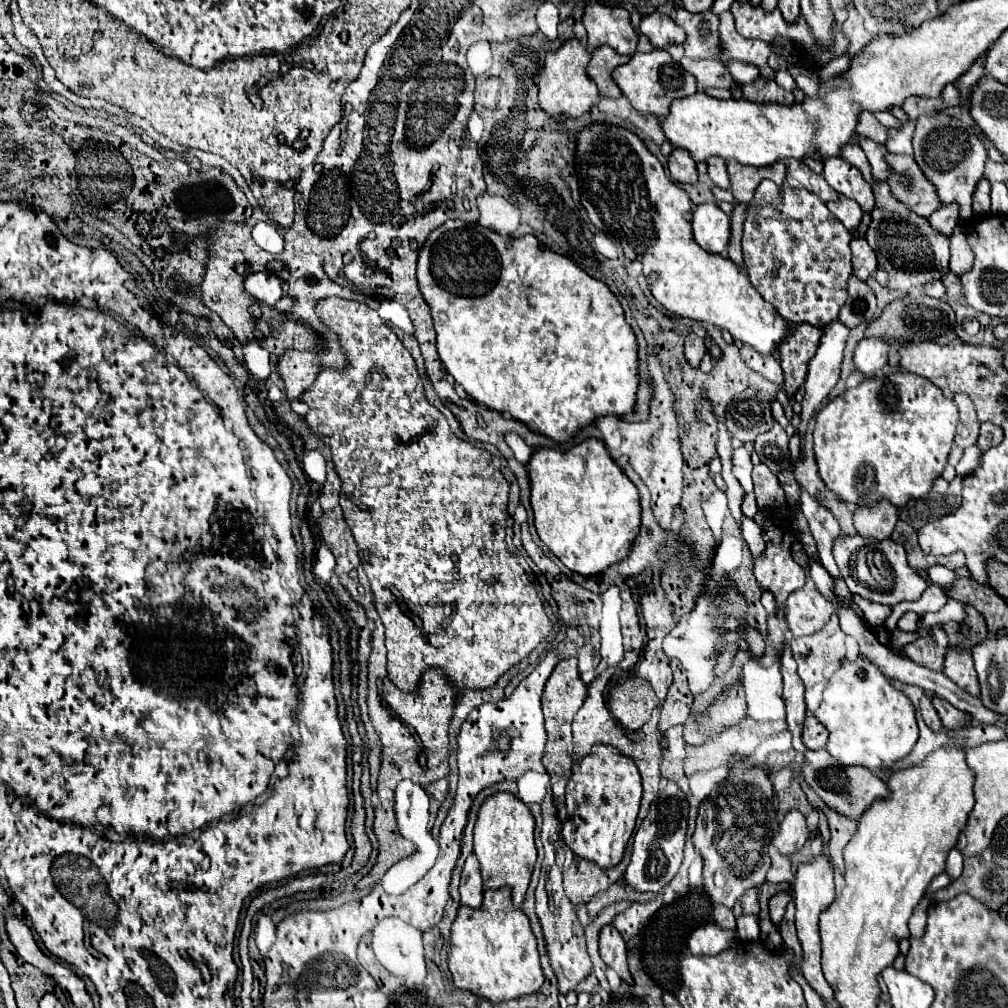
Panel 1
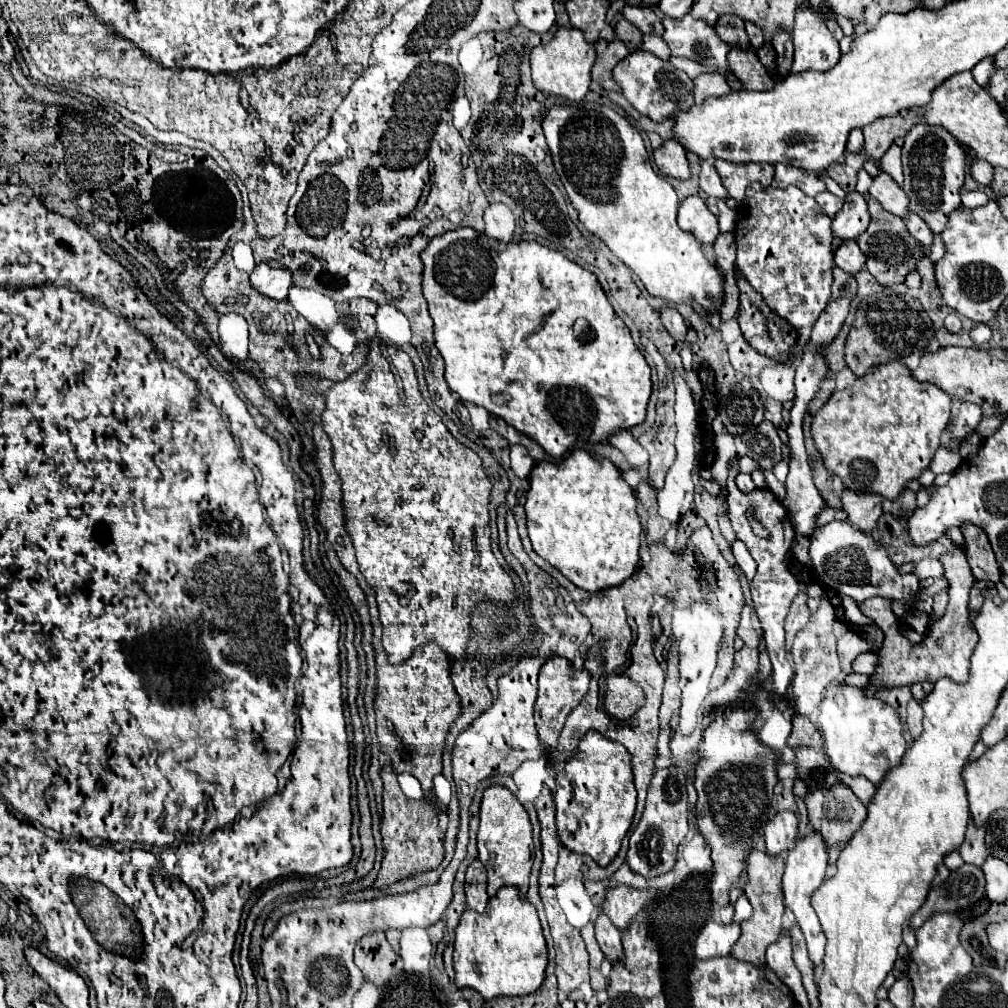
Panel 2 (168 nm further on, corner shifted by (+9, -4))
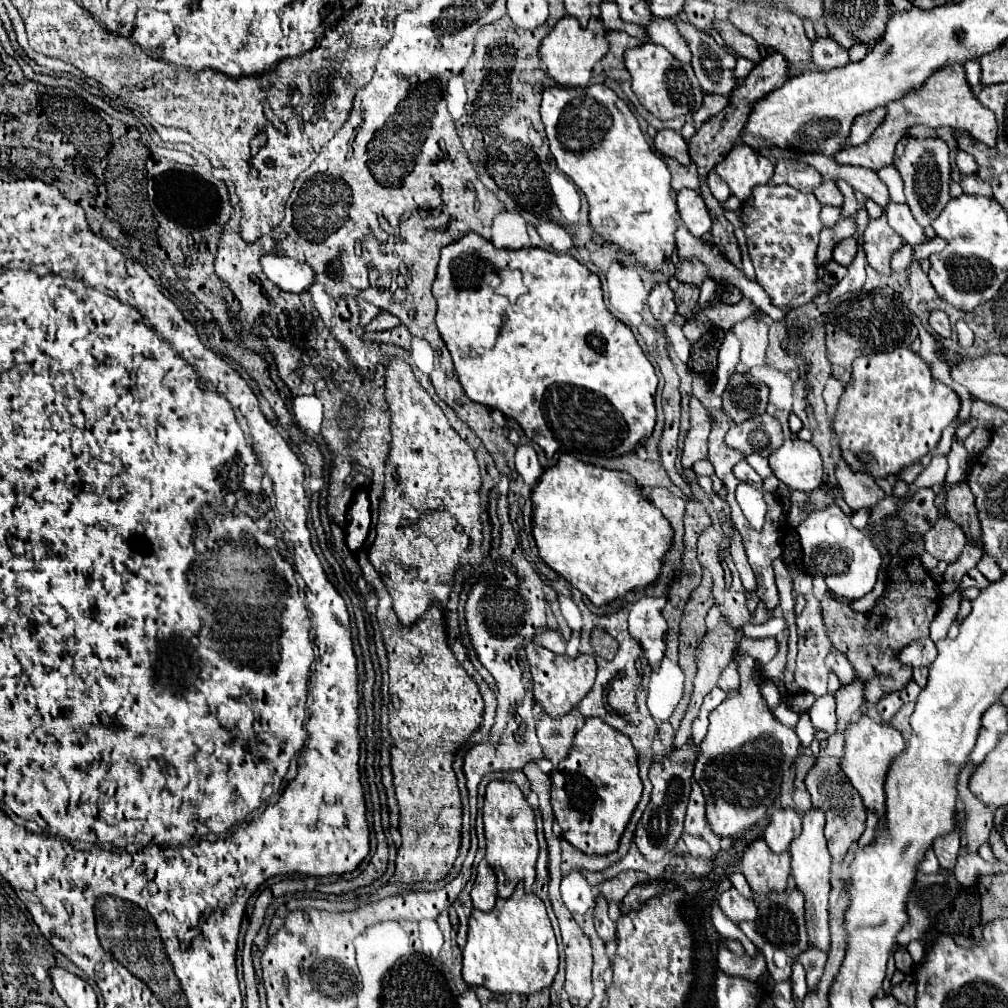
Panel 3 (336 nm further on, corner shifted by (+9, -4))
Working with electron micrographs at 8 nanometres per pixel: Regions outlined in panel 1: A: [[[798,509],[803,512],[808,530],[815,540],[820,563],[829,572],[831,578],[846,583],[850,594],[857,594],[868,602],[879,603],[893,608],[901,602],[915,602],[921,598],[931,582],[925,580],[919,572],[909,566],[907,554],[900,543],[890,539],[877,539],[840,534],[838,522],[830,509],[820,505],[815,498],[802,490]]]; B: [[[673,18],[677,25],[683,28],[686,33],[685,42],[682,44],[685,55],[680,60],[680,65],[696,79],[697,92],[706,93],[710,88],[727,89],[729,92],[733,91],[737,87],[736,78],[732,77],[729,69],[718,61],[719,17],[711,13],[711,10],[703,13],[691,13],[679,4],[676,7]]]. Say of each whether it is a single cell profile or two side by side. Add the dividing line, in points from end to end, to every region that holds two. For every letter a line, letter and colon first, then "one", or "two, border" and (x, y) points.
A: two, border (839, 533), (833, 543), (832, 555), (842, 580)
B: two, border (684, 57), (687, 56), (691, 59), (717, 59)

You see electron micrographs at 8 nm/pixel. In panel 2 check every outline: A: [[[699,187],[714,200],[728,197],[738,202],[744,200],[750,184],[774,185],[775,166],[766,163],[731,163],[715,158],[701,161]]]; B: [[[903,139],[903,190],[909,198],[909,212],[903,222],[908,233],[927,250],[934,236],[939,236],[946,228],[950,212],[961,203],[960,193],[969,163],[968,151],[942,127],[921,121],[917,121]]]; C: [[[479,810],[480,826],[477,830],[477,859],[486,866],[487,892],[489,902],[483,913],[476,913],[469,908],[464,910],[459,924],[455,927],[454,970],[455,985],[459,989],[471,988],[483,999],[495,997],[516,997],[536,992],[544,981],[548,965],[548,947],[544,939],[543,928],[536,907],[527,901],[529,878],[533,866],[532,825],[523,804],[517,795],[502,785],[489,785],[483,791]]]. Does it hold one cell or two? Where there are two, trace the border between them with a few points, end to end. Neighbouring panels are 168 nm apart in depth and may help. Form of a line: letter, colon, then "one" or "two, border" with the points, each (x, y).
A: two, border (713, 160), (714, 168), (729, 196)
B: two, border (909, 212), (916, 213), (935, 235)
C: two, border (525, 897), (514, 886), (506, 885), (502, 886), (489, 898)

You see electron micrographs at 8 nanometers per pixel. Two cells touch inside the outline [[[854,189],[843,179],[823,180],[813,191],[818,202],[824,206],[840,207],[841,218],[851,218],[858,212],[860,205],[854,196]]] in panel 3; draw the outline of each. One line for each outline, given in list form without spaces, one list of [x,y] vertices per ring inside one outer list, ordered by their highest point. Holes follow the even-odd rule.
[[[840,178],[835,180],[835,183],[843,196],[841,218],[851,218],[851,216],[855,216],[855,213],[857,213],[861,207],[858,201],[856,201],[856,196],[854,196],[854,189],[850,184]]]
[[[823,180],[822,184],[814,189],[813,195],[824,206],[842,208],[843,196],[838,190],[835,180]]]

